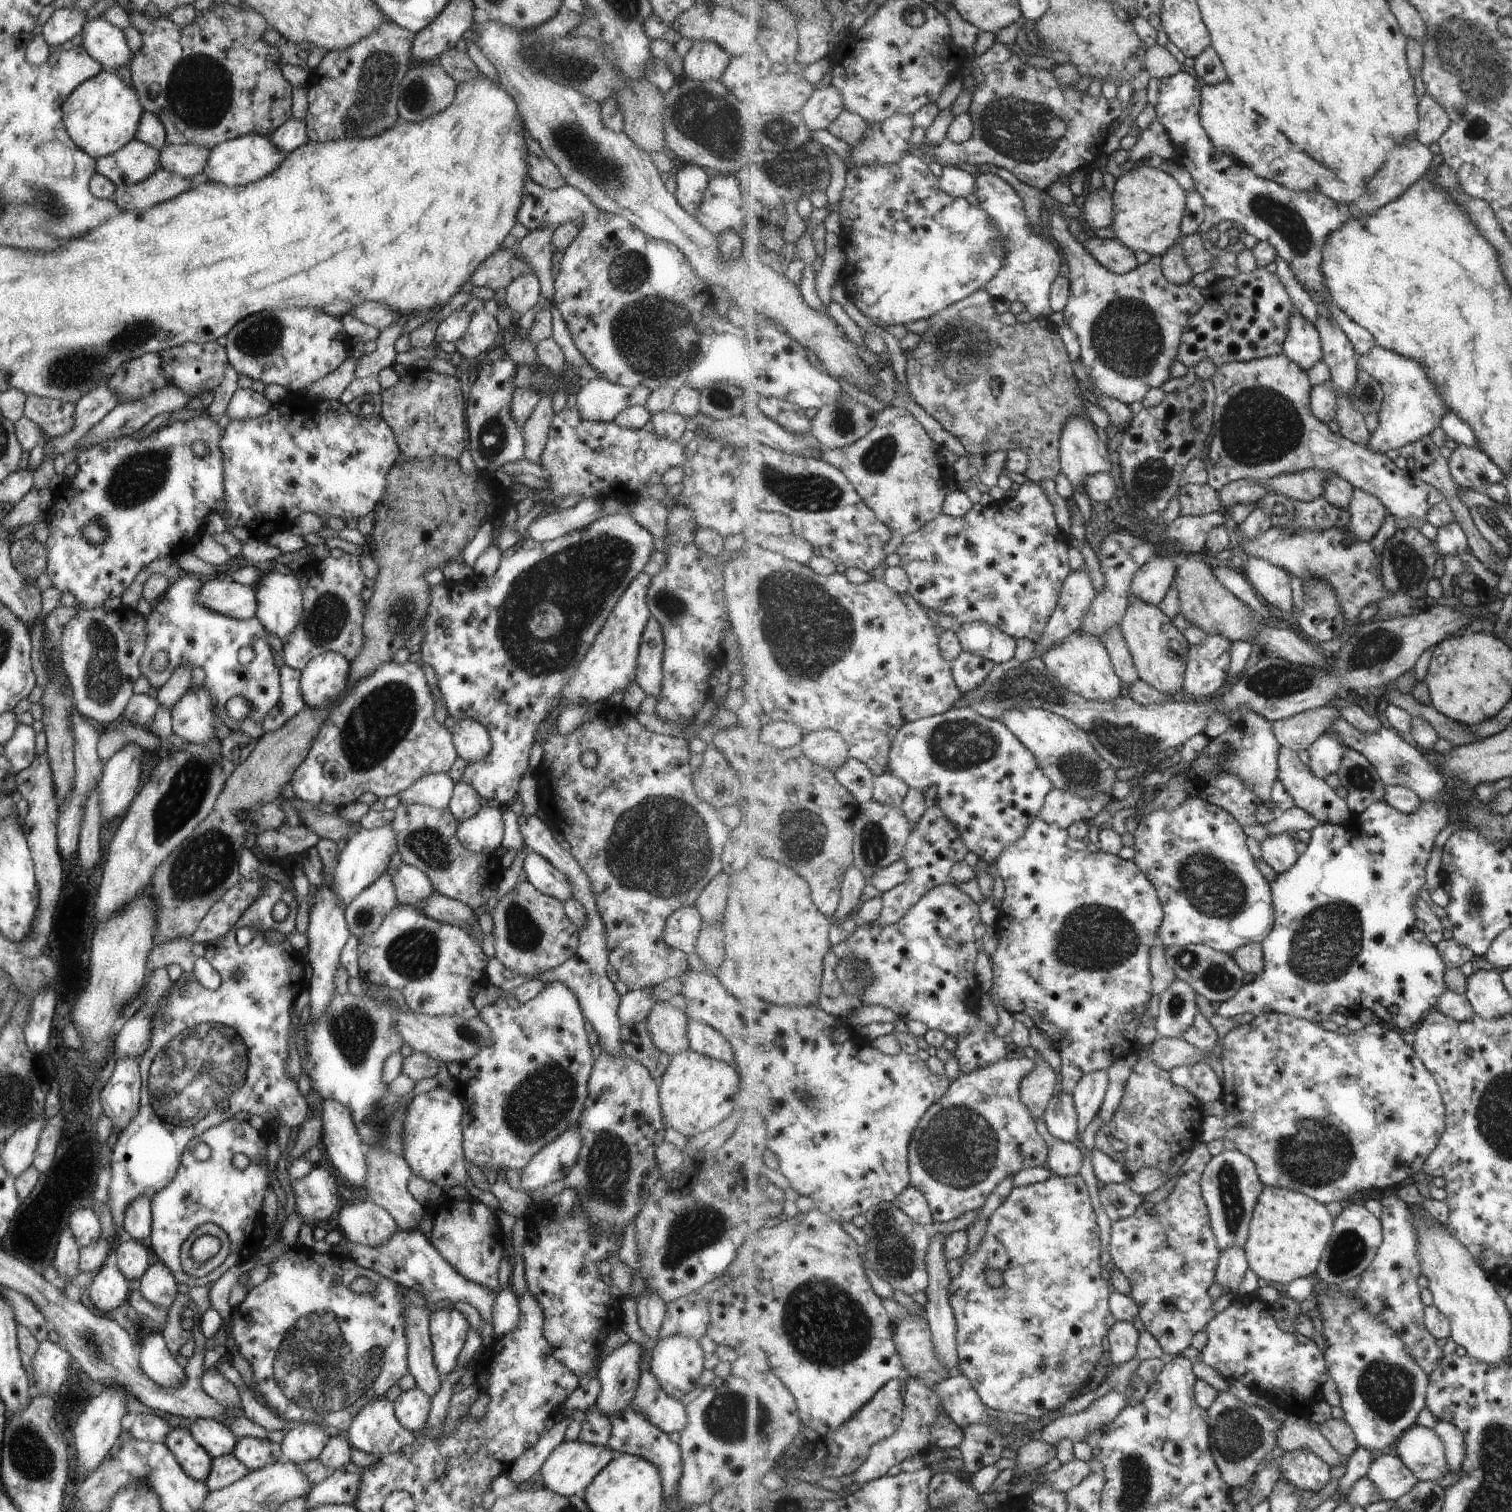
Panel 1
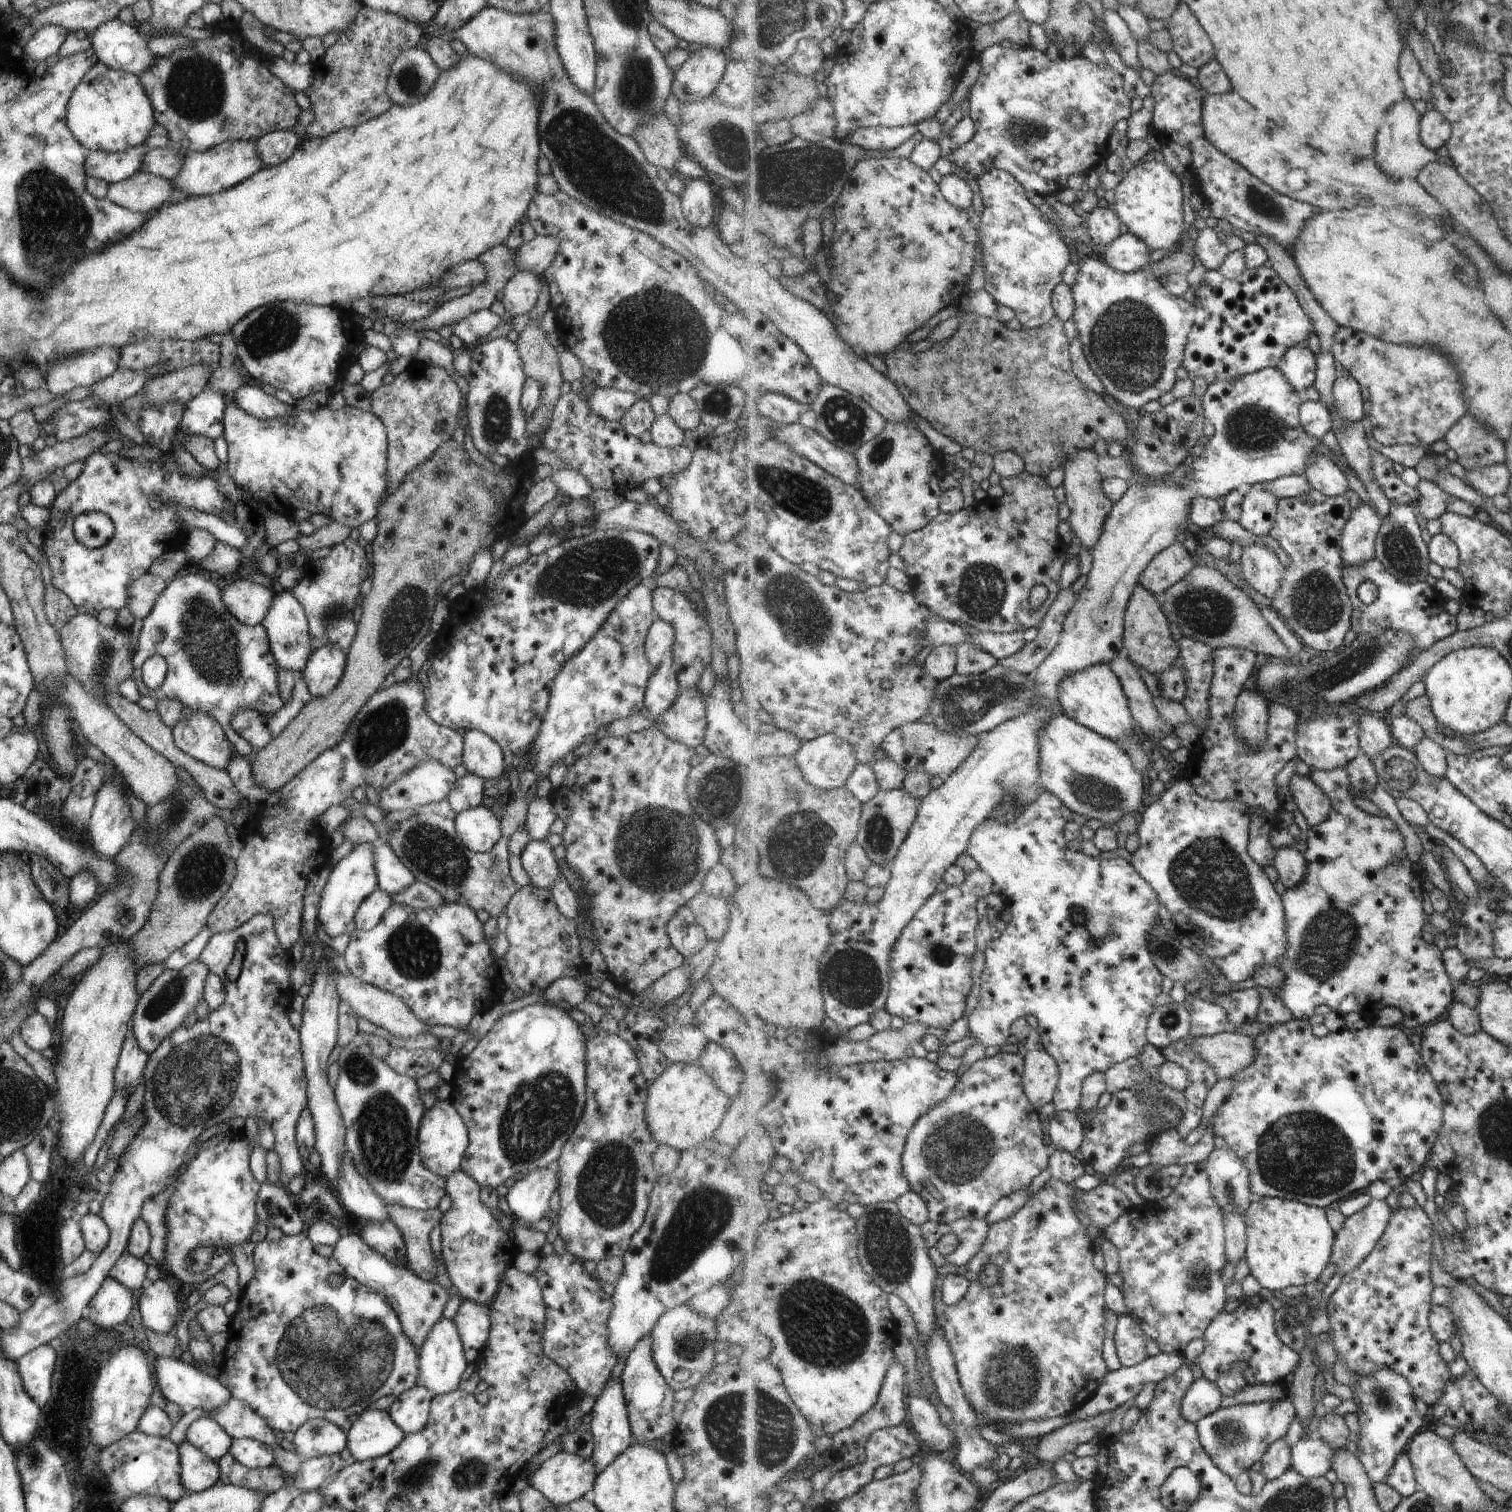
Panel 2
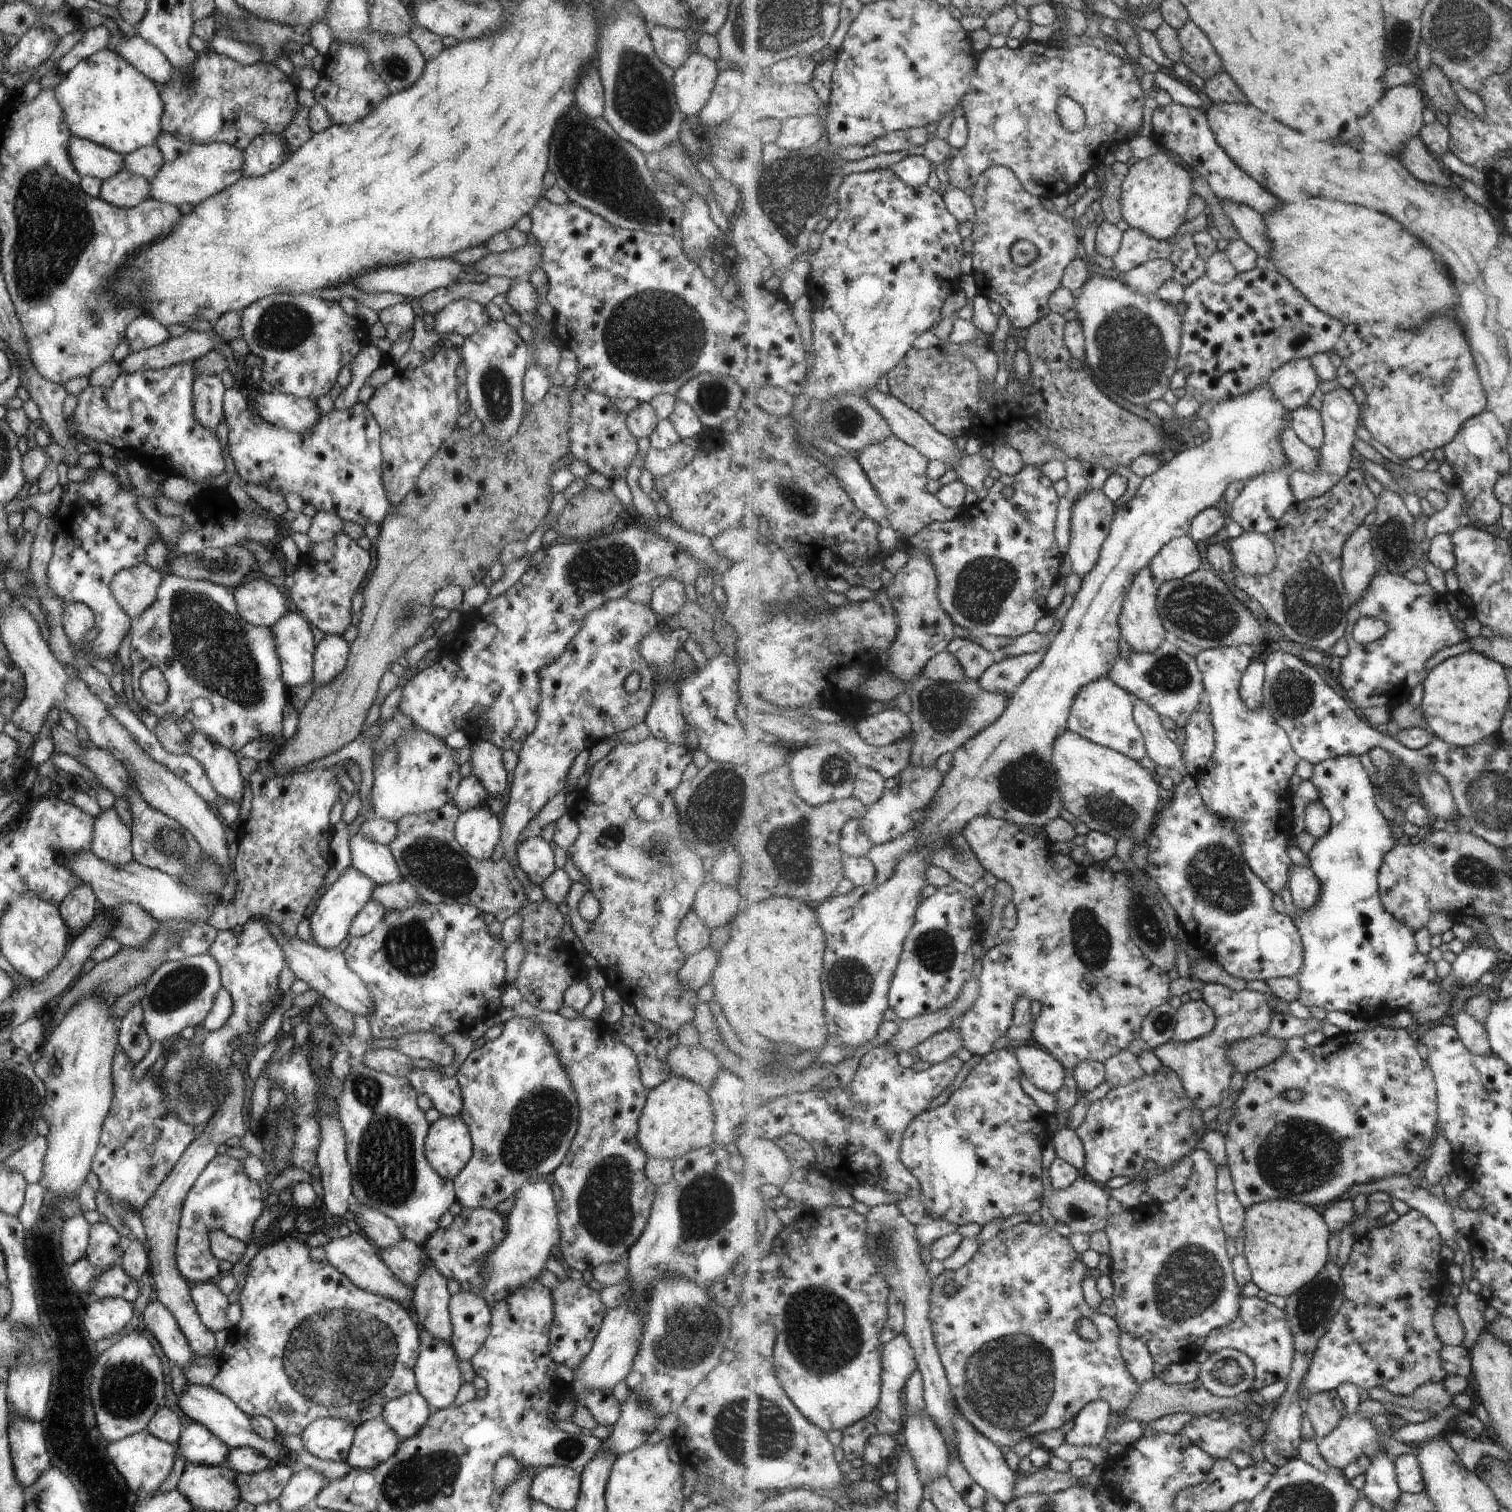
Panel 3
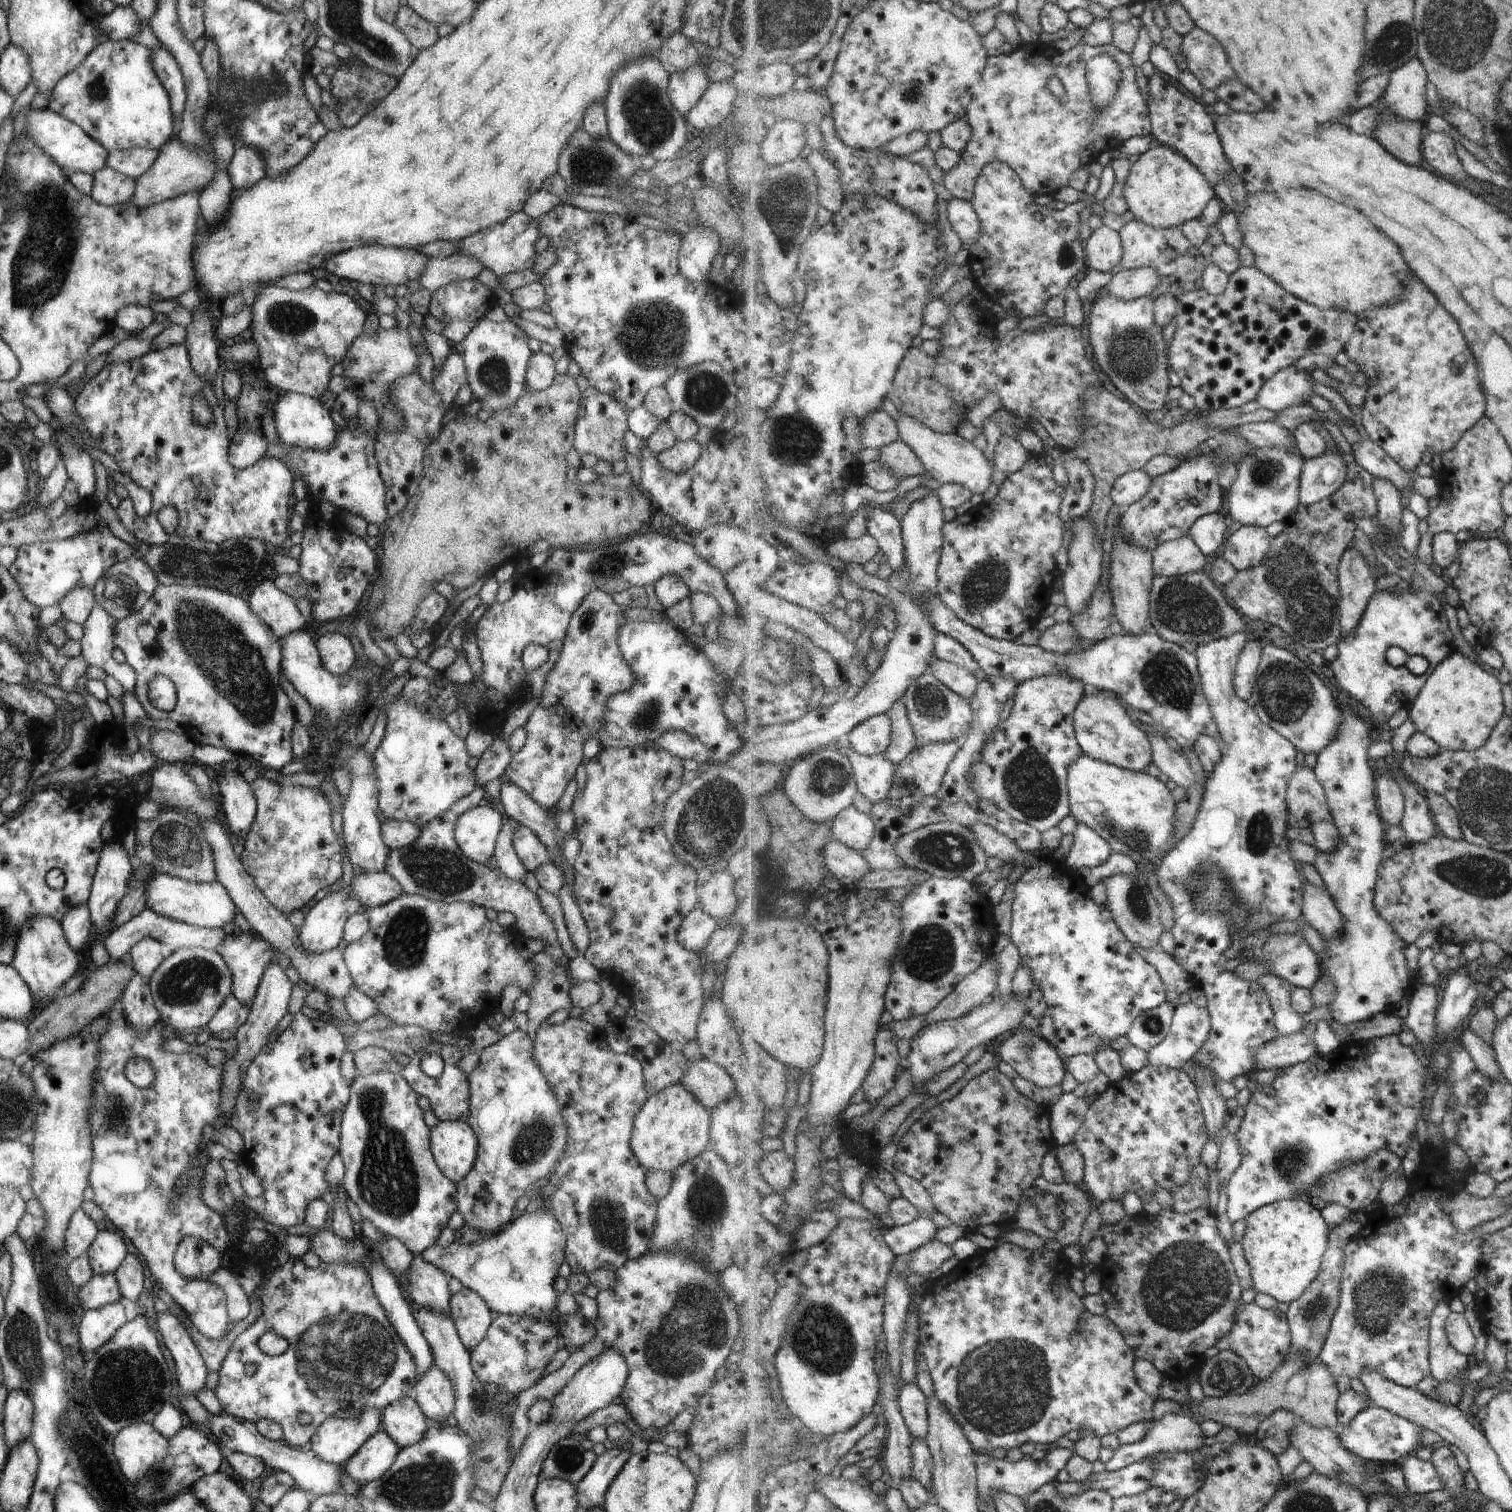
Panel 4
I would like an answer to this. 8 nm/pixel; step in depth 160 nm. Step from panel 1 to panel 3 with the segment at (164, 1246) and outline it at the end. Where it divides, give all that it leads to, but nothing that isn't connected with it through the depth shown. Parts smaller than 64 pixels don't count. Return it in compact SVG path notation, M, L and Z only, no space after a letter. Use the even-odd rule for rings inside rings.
M215 1155L185 1193L176 1232L174 1261L176 1269L187 1282L211 1282L222 1273L217 1268L218 1258L210 1251L209 1231L217 1229L244 1243L250 1241L254 1220L266 1203L257 1181L245 1174L239 1159Z

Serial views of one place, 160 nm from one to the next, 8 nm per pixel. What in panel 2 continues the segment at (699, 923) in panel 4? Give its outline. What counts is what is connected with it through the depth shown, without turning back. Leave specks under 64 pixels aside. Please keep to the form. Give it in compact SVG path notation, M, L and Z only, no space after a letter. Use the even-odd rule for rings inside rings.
M687 906L677 909L667 921L666 933L673 948L685 959L694 955L707 942L703 927Z

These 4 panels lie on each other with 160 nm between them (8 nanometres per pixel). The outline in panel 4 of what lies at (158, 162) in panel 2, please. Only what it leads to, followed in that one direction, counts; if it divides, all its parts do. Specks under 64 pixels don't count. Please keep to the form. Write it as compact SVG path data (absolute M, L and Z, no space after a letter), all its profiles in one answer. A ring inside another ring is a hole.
M139 147L113 150L108 152L104 167L135 180L153 164L157 154L158 151Z

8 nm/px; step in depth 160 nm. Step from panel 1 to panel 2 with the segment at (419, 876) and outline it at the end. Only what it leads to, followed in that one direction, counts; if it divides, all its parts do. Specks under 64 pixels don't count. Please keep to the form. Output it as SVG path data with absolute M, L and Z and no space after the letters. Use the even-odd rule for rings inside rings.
M375 842L373 846L373 868L377 889L394 895L415 881L413 873L401 864L388 844Z

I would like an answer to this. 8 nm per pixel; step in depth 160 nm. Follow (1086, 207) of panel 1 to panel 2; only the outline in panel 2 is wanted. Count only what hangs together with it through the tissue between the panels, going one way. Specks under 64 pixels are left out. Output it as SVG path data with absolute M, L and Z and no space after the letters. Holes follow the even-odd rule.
M1110 206L1095 207L1086 219L1088 234L1095 244L1103 246L1116 241L1121 235L1121 221L1118 214Z

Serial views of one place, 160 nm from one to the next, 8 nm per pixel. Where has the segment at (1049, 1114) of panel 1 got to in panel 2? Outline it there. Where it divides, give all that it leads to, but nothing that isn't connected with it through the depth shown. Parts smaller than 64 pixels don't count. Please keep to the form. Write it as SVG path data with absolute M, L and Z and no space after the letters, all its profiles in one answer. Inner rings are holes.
M1053 1110L1048 1116L1048 1136L1051 1144L1059 1150L1079 1154L1079 1150L1085 1140L1085 1124L1079 1122L1075 1111Z

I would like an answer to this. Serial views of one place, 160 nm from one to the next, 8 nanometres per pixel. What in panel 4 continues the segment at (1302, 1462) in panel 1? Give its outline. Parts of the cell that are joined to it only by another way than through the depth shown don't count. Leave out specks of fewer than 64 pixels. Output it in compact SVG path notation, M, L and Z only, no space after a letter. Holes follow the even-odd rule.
M1382 1407L1367 1408L1361 1412L1351 1424L1337 1425L1334 1430L1341 1436L1341 1442L1357 1456L1378 1463L1393 1463L1399 1465L1413 1450L1420 1448L1421 1433L1425 1428L1415 1424L1413 1420L1402 1418Z

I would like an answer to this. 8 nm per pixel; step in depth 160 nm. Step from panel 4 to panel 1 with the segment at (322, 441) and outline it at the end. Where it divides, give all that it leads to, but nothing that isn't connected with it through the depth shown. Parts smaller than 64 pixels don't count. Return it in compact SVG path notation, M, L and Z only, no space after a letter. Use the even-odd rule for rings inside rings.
M238 388L227 404L225 415L230 420L246 420L262 416L271 406L263 394L250 388Z

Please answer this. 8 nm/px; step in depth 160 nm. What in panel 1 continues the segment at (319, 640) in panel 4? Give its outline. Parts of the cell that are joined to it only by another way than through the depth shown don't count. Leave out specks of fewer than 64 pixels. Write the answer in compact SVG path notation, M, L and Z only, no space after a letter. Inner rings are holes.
M328 651L315 656L301 670L301 698L311 708L325 708L335 702L345 688L349 663L337 652Z

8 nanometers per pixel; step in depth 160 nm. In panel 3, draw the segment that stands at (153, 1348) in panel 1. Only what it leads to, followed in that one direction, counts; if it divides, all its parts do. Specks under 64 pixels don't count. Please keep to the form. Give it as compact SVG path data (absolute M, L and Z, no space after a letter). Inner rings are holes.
M189 1383L188 1386L184 1386L180 1393L175 1395L176 1402L185 1416L208 1428L229 1449L240 1447L241 1445L248 1446L253 1450L263 1453L270 1460L271 1464L277 1463L279 1456L284 1455L285 1448L281 1446L279 1439L271 1439L270 1441L262 1439L250 1427L250 1418L242 1410L239 1410L237 1405L233 1404L228 1396L221 1394L211 1385L204 1386Z

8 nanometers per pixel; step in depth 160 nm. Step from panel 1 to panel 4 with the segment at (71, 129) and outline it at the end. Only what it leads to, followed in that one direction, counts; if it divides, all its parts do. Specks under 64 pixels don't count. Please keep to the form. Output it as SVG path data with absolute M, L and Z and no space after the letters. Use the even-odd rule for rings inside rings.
M108 40L99 43L81 60L81 64L77 64L77 68L67 72L53 86L47 108L61 114L69 122L75 122L87 136L108 152L133 147L159 151L167 140L171 140L173 118L169 96L151 66L151 48L137 42Z

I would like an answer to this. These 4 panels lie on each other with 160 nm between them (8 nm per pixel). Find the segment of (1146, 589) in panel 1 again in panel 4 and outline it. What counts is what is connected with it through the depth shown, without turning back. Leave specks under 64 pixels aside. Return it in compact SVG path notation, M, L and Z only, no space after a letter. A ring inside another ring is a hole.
M1191 537L1165 542L1152 551L1154 572L1159 577L1175 577L1208 571L1210 562Z

